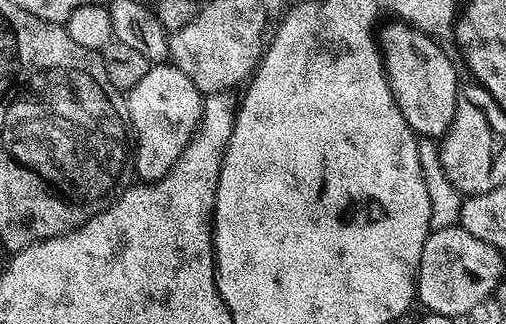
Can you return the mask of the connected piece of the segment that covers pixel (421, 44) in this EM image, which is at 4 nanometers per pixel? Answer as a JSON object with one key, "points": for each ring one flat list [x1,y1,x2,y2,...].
{"points":[[409,22,389,24,381,32,379,56,383,61,383,73,389,80,389,89,403,118,418,137,440,138,453,121,459,83,457,68,440,48,438,41,420,32]]}

